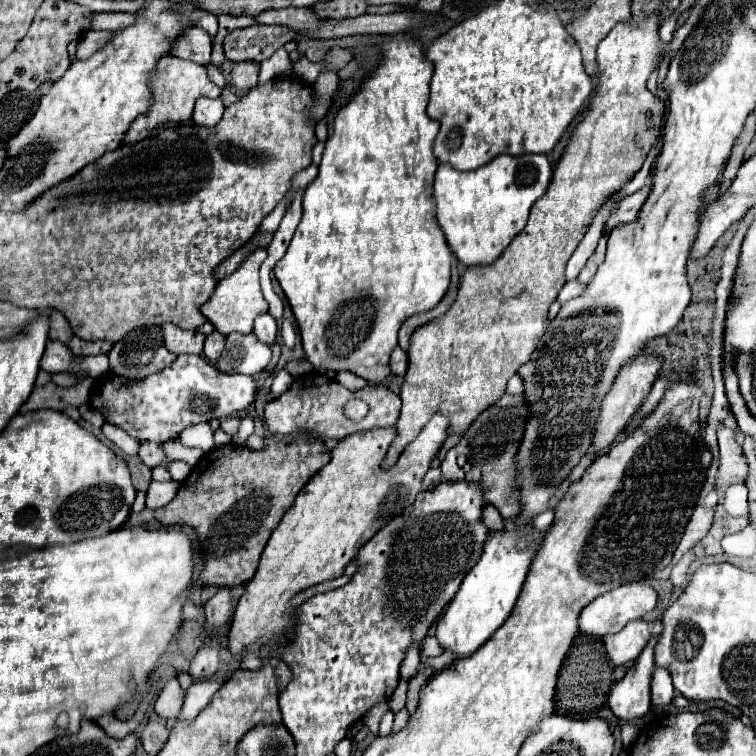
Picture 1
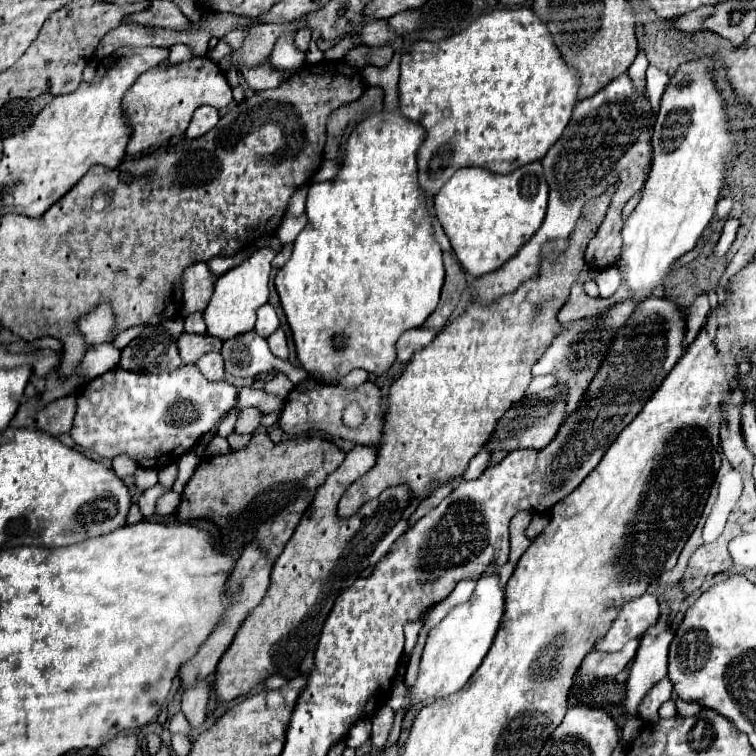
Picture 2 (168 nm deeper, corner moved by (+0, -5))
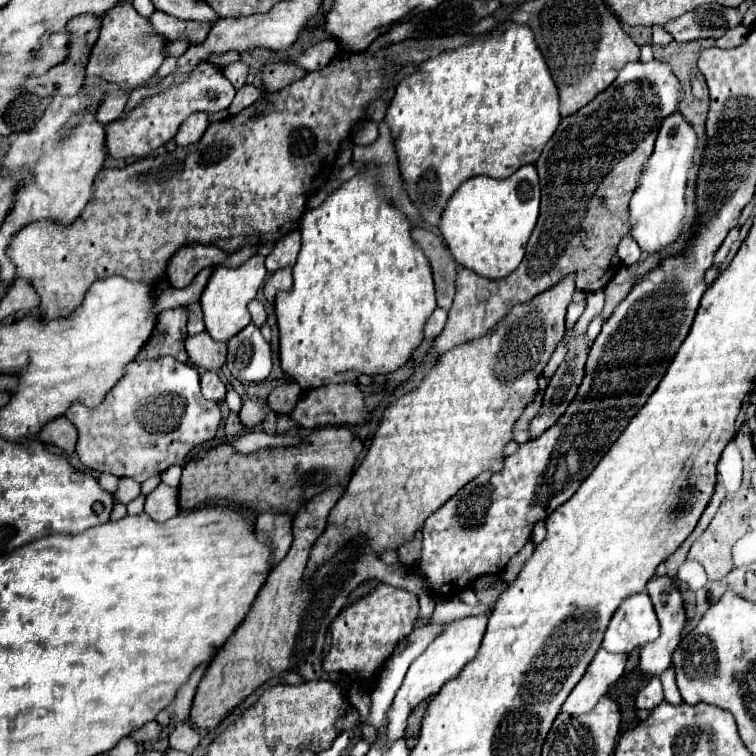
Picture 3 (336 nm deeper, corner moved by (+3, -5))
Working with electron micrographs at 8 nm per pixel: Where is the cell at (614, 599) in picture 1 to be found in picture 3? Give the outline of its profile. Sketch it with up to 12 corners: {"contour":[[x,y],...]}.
{"contour":[[646,591],[624,601],[606,633],[608,653],[654,641],[660,625]]}

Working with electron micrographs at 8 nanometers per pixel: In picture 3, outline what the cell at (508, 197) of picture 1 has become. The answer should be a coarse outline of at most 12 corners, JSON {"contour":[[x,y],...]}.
{"contour":[[534,165],[472,177],[440,219],[456,263],[508,277],[536,225]]}

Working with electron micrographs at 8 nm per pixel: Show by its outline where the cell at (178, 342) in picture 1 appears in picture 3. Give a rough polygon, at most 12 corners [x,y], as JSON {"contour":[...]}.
{"contour":[[206,331],[186,339],[190,361],[218,371],[226,361],[226,343]]}

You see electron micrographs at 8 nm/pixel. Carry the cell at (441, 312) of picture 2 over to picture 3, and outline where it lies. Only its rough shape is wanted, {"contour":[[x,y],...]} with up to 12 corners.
{"contour":[[420,225],[412,239],[432,265],[436,299],[450,309],[456,263],[438,233]]}

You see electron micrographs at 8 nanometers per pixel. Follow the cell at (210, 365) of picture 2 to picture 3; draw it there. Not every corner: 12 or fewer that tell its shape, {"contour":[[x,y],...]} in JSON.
{"contour":[[204,371],[202,397],[224,401],[226,385],[214,371]]}

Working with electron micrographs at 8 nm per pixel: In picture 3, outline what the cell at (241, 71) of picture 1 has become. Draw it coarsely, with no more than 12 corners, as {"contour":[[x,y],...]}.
{"contour":[[270,63],[262,81],[268,91],[292,85],[308,71],[296,63]]}

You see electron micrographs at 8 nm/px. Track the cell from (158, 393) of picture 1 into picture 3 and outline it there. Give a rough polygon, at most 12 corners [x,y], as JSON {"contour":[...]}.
{"contour":[[130,363],[76,403],[86,469],[144,483],[212,441],[196,367]]}

